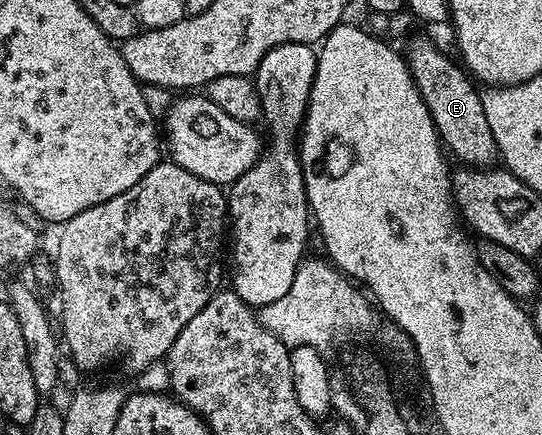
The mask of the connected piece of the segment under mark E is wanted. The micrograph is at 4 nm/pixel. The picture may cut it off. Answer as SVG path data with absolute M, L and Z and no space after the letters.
M430 40L412 41L404 48L404 55L412 78L420 90L420 98L424 98L428 114L432 114L438 139L448 149L449 155L472 168L493 165L498 156L498 147L492 138L492 126L488 126L488 118L484 114L482 92L474 89L475 81L465 67L458 62L453 64Z

